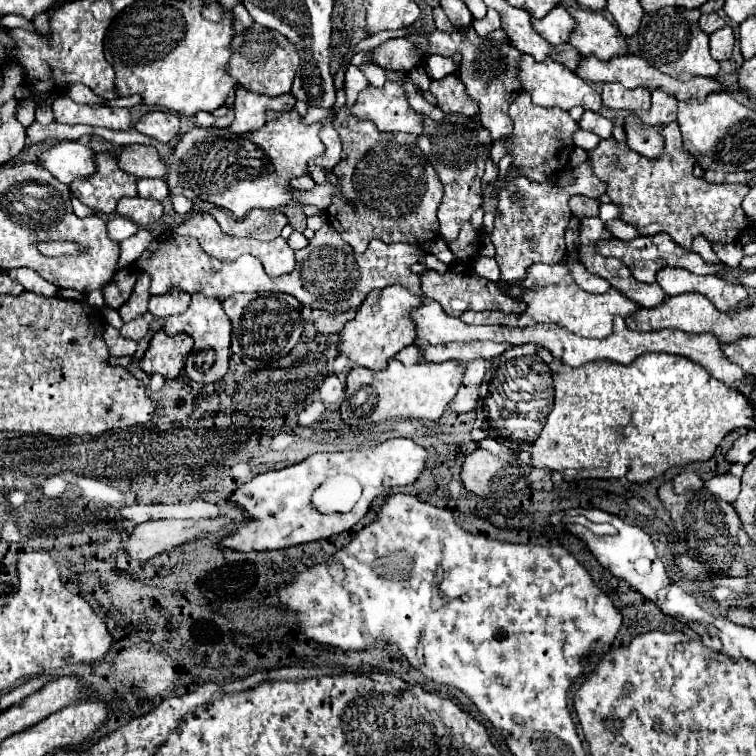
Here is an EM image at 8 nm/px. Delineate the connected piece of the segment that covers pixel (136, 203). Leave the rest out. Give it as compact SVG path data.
M140 196L120 198L116 204L116 212L124 218L130 218L136 224L152 224L162 218L162 204Z

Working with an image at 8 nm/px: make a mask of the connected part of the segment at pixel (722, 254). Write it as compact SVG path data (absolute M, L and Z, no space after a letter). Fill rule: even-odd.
M714 242L712 250L714 250L716 256L718 256L724 264L728 264L728 266L738 266L740 260L742 260L742 256L744 256L742 246L736 244L736 242L734 242L734 244L718 244L718 242Z

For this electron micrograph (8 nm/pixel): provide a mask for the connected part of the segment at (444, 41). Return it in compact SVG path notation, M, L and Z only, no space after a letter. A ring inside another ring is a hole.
M474 26L458 28L454 32L444 32L444 30L434 28L428 34L428 44L424 48L420 48L420 58L426 60L432 54L440 54L446 58L452 58L456 54L462 56L458 76L460 76L462 84L468 88L468 92L472 94L472 98L478 100L478 104L480 104L478 116L480 116L482 126L486 126L490 130L492 140L498 140L498 138L504 138L504 134L510 134L512 122L508 116L508 106L522 92L522 84L518 80L518 72L520 72L518 64L522 60L522 52L510 44L510 38L506 36L506 32L500 28L482 38L476 34Z

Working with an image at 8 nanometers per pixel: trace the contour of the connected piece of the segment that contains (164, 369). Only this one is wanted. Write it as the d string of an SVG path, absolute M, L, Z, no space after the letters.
M158 330L150 346L140 360L140 368L146 374L162 374L164 378L176 378L180 376L180 370L186 364L188 352L192 350L192 340L188 334L176 334L168 336L164 330Z

